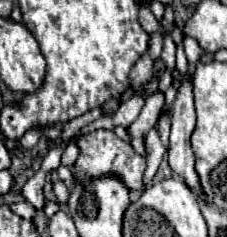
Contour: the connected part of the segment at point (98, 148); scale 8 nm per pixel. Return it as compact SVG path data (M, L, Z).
M94 130L90 134L82 134L76 138L78 144L78 160L72 166L72 174L76 180L90 180L90 178L106 178L106 176L118 176L130 192L140 192L144 188L144 170L146 170L146 158L134 152L134 148L126 142L122 142L112 130Z

